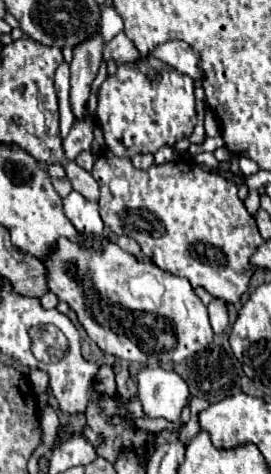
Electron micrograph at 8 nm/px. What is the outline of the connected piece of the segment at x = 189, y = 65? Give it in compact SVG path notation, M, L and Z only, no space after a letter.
M170 40L166 44L160 44L154 52L148 56L160 58L162 62L174 66L178 72L188 74L192 80L202 80L204 72L200 68L200 54L182 40Z

